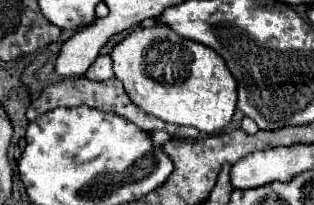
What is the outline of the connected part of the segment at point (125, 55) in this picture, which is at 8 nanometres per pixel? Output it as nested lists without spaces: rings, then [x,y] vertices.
[[[167,27],[135,29],[111,51],[115,77],[145,113],[175,125],[191,125],[201,133],[221,131],[237,109],[237,85],[225,61],[209,47],[173,35]]]

